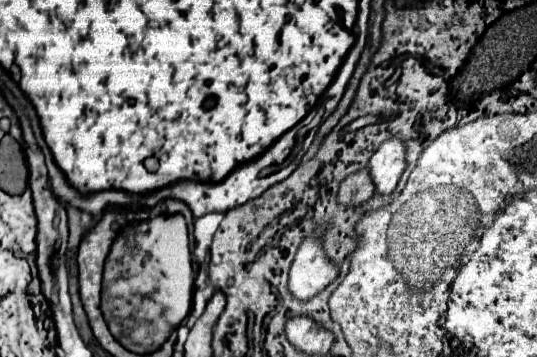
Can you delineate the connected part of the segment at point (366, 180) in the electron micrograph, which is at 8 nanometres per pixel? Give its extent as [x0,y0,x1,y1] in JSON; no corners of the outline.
[337,170,375,206]

